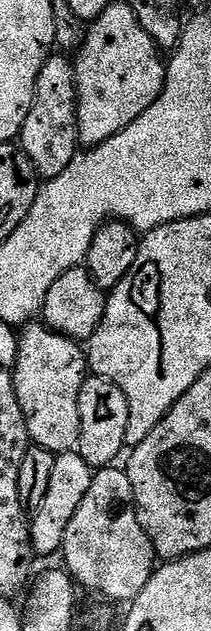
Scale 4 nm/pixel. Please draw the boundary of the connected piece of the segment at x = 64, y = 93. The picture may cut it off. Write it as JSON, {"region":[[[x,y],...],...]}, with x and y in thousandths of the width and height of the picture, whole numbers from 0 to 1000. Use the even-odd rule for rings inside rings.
{"region":[[[237,90],[175,128],[175,151],[147,177],[100,204],[90,230],[199,284],[284,281],[374,241],[365,216],[365,125],[346,122],[351,100],[308,92]]]}

